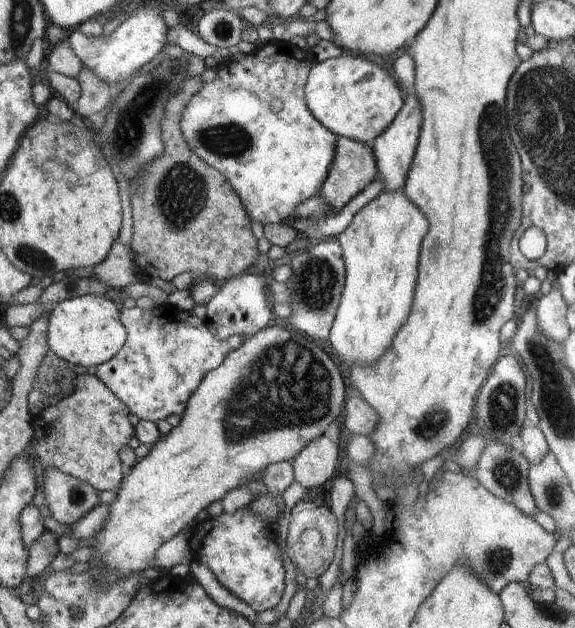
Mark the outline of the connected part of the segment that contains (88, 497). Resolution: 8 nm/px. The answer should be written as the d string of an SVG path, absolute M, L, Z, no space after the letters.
M54 467L45 470L43 486L43 504L50 510L54 520L64 526L78 522L98 505L98 490Z

